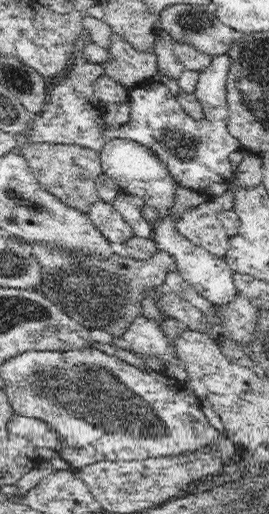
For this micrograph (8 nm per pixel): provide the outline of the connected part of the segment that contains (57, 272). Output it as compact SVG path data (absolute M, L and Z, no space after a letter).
M31 241L28 244L33 258L41 265L41 284L38 285L37 290L43 292L77 323L93 329L107 329L113 336L122 336L131 321L141 316L142 301L159 284L165 282L167 271L174 269L173 264L168 262L165 251L161 249L157 249L149 259L138 260L124 255L118 249L113 254L102 257L102 255L87 253L82 250L72 251L72 249L56 243Z

